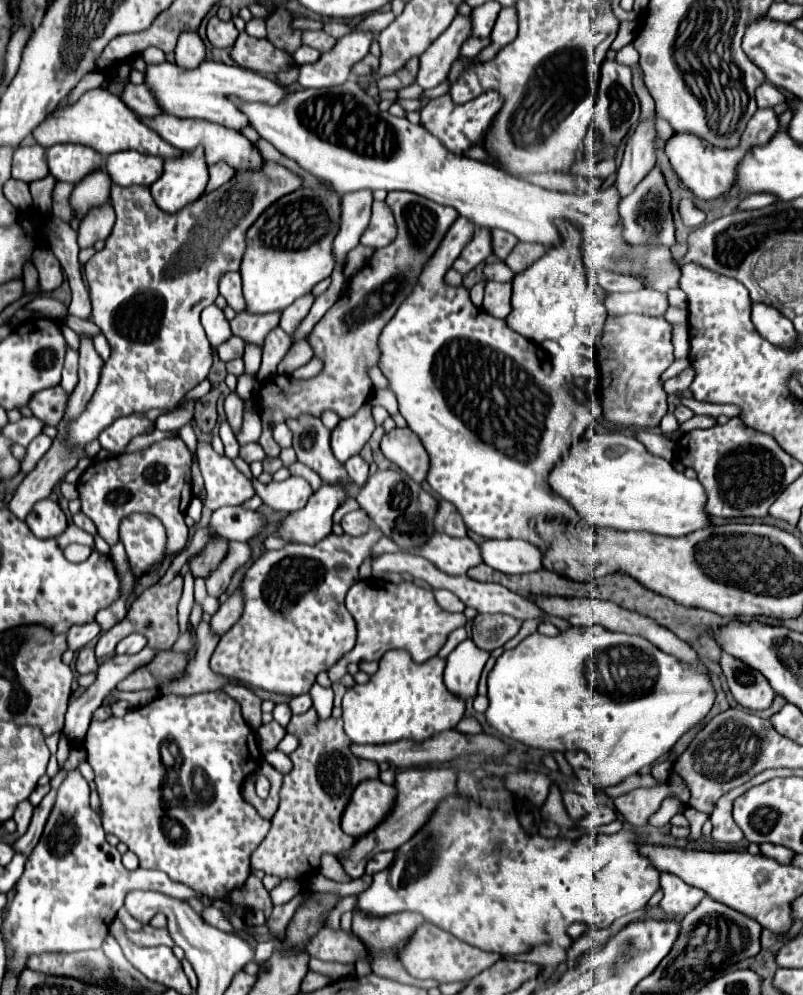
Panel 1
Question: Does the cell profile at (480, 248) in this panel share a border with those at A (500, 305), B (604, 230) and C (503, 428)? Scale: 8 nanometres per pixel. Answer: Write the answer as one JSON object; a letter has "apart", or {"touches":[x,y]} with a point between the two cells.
{"A":"apart","B":{"touches":[485,227]},"C":{"touches":[463,246]}}

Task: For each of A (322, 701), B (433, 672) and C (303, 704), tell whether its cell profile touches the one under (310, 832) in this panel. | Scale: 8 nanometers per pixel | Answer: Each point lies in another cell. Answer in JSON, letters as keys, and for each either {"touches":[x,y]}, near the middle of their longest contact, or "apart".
{"A":{"touches":[318,715]},"B":{"touches":[344,731]},"C":{"touches":[303,712]}}

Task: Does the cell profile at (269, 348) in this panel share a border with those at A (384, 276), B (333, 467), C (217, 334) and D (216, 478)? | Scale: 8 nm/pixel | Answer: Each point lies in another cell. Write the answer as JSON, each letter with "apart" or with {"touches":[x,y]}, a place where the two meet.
{"A":{"touches":[267,378]},"B":"apart","C":"apart","D":"apart"}

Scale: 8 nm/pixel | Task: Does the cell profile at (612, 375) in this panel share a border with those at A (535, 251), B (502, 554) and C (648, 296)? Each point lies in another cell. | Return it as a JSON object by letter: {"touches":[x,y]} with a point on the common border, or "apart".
{"A":"apart","B":"apart","C":{"touches":[635,313]}}

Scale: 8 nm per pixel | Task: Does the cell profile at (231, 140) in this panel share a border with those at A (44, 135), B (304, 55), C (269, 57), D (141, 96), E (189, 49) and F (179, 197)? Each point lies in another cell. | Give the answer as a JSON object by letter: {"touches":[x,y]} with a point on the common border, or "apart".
{"A":{"touches":[161,136]},"B":"apart","C":"apart","D":{"touches":[154,115]},"E":"apart","F":{"touches":[202,150]}}

